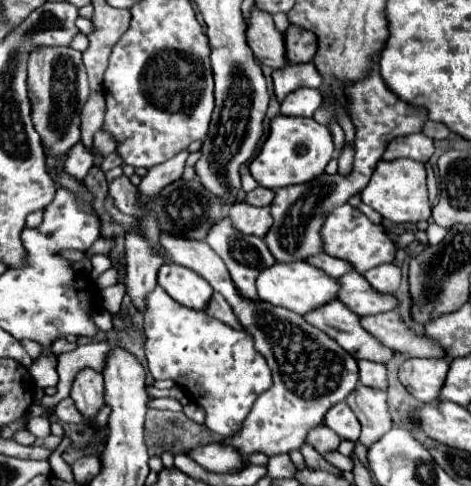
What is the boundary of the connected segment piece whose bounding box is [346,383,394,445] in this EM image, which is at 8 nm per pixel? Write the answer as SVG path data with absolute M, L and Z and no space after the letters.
M358 383L356 389L346 397L346 403L362 425L360 441L364 445L376 443L388 429L392 429L394 423L388 413L386 391Z

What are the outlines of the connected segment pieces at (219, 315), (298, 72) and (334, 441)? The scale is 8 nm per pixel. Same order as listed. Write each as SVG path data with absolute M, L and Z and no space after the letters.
M214 293L214 295L212 295L212 301L210 301L206 313L208 313L210 317L214 317L214 319L230 325L230 327L234 327L234 329L240 329L240 327L242 327L240 321L236 319L232 307L228 305L228 301L226 301L220 293Z
M312 63L306 65L286 65L272 73L274 79L274 93L282 103L288 93L300 87L320 87L320 73Z
M318 425L316 429L312 429L312 431L308 433L306 441L312 443L318 453L336 451L338 445L340 445L340 437L336 437L336 433L332 433L332 429L328 429L326 425Z

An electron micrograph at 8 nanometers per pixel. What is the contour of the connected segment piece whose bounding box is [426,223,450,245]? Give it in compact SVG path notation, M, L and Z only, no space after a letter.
M430 223L430 227L426 229L428 239L430 239L432 245L434 245L434 243L440 243L448 231L450 231L450 227L440 227L440 225L436 225L436 223Z

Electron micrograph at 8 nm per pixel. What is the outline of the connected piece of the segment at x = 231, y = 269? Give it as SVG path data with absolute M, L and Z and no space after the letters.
M224 215L218 223L214 223L210 229L208 229L208 235L206 235L206 243L220 255L220 259L226 263L228 267L228 273L232 277L232 283L236 285L238 293L250 301L258 301L256 297L256 273L260 273L260 269L266 269L268 265L272 265L276 259L272 257L268 245L264 243L264 239L258 239L258 237L250 237L250 235L244 235L242 231L238 231L230 217Z

